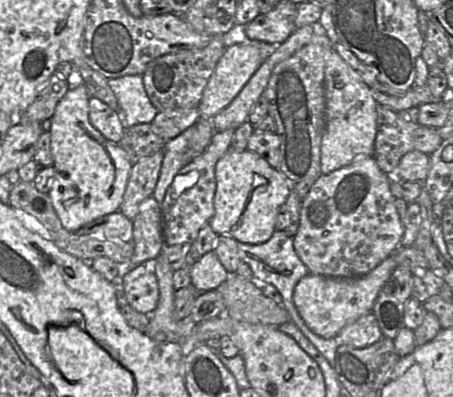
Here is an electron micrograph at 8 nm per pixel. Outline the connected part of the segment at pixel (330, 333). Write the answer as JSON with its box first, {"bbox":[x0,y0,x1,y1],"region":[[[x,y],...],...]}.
{"bbox":[294,254,397,339],"region":[[[391,254],[369,273],[360,277],[327,277],[309,273],[294,288],[294,305],[312,332],[324,339],[336,338],[346,325],[372,313],[379,291],[396,267],[397,263]]]}

